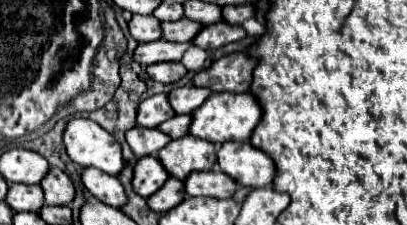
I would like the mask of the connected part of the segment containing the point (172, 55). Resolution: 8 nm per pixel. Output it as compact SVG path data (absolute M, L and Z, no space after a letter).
M164 39L152 41L152 43L140 43L132 59L140 65L152 65L152 63L162 63L162 61L180 61L184 51L192 47L192 43L170 43Z

